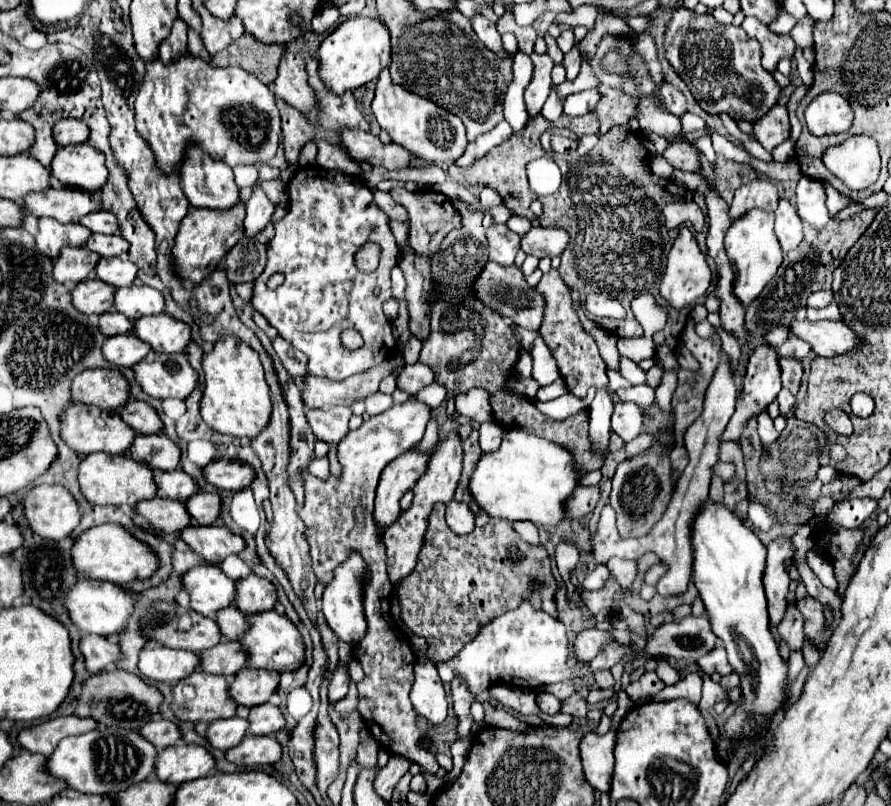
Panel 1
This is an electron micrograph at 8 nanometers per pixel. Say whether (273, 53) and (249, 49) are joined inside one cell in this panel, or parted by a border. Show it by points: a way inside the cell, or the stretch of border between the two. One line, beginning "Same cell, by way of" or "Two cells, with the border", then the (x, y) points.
Same cell, by way of (261, 52)

